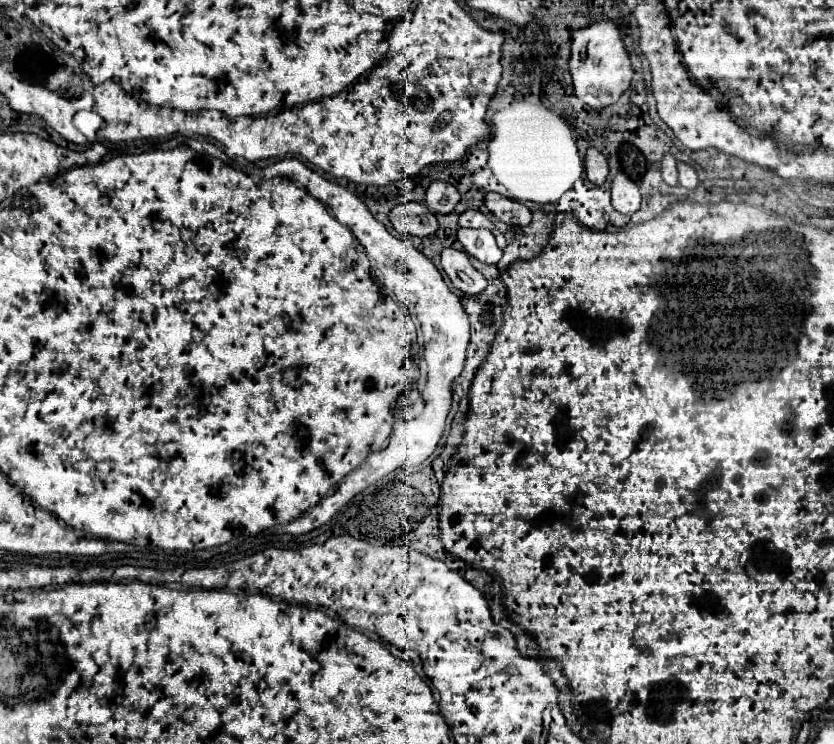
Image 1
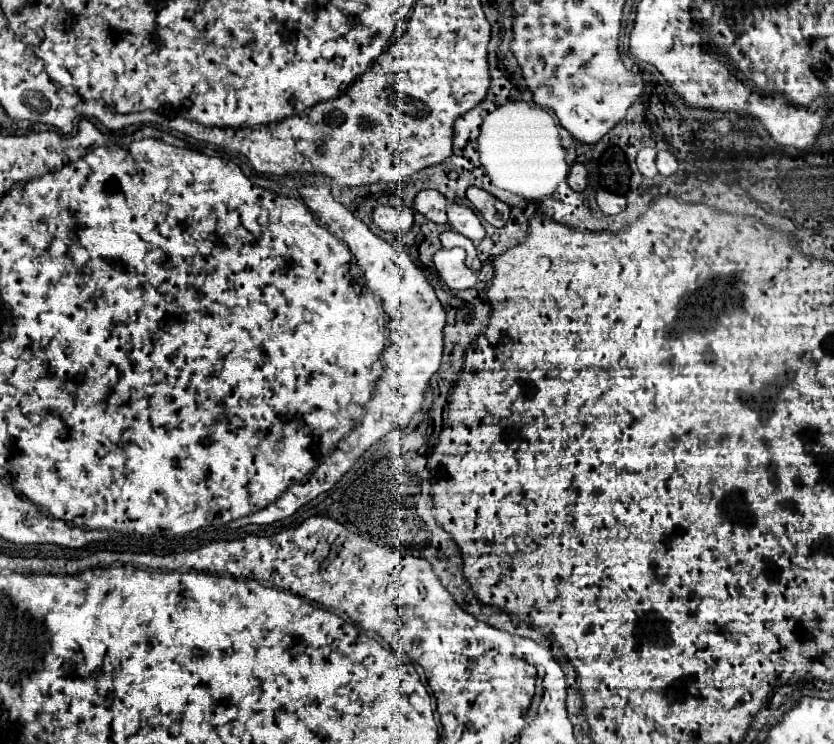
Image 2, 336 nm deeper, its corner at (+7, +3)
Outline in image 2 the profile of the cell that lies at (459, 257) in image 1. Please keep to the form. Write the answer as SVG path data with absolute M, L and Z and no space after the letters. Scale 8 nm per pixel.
M462 248L438 250L432 258L438 276L450 290L468 290L476 284L476 274L464 264L466 252Z

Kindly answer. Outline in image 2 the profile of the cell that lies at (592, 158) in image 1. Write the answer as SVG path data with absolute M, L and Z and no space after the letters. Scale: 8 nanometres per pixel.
M572 164L566 182L568 182L568 186L570 186L572 190L584 192L584 188L586 188L586 176L588 176L588 170L586 170L584 164Z

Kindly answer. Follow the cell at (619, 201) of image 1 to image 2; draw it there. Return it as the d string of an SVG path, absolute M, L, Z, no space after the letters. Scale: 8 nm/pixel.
M598 190L596 192L596 204L604 214L618 214L626 208L626 198L624 196L612 196L608 190Z

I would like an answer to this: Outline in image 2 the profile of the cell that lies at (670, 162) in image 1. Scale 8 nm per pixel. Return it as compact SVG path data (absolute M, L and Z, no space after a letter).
M642 148L636 154L636 164L638 164L638 170L642 172L642 176L646 176L646 178L656 178L658 176L656 150L654 148Z

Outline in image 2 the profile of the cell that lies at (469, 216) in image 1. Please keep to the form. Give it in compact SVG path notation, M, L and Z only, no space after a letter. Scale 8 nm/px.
M450 204L448 206L448 224L456 232L470 238L472 242L480 242L486 236L484 226L480 224L480 218L464 204Z

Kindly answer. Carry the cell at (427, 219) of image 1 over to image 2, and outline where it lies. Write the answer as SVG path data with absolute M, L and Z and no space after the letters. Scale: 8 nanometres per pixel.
M376 206L372 212L374 224L384 232L406 234L414 224L412 208L394 208L394 206Z

